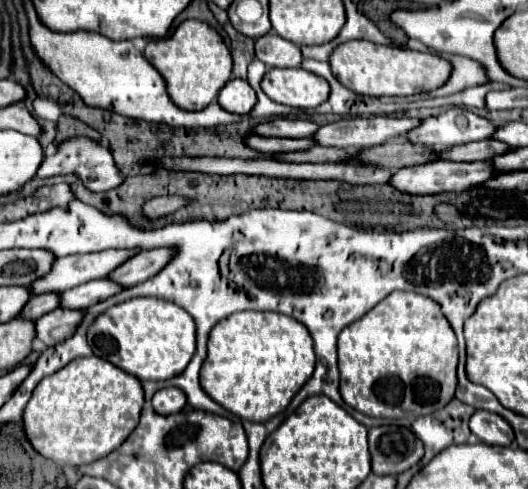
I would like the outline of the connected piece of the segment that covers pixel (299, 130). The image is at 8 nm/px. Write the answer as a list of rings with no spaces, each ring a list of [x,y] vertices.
[[[273,119],[253,125],[253,133],[265,137],[311,137],[317,125],[301,119]]]

